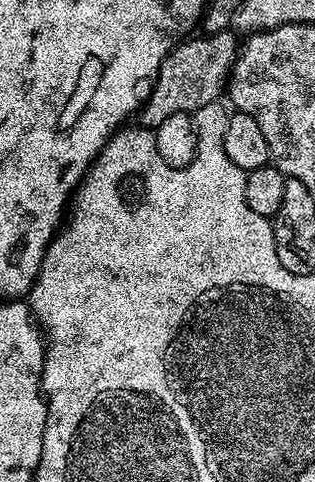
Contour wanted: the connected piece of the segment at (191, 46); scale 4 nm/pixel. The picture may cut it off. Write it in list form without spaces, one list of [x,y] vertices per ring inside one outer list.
[[[227,28],[207,38],[191,37],[175,46],[162,62],[160,72],[154,77],[152,92],[142,105],[140,119],[149,126],[146,128],[158,127],[173,113],[193,115],[205,105],[217,103],[227,93],[230,71],[240,53],[240,38],[238,42],[237,37],[239,35],[233,29]]]

